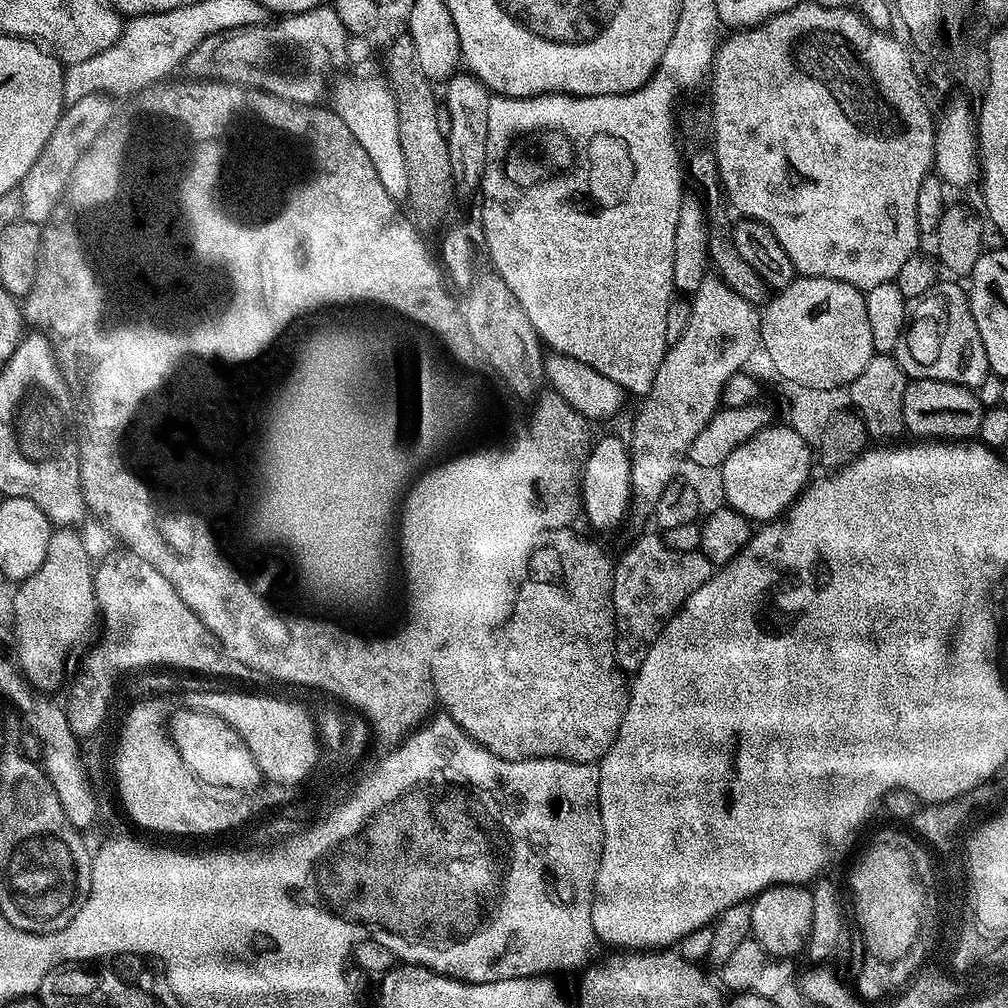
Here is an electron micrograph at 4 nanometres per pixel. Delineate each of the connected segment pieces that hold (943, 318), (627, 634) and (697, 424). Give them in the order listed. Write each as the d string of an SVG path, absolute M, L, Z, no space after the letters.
M938 282L911 305L904 339L894 356L906 376L914 380L954 382L973 390L980 390L990 380L986 346L982 346L982 334L978 334L968 305L968 292L956 284Z
M663 535L640 536L615 561L612 569L612 609L616 615L616 665L625 674L635 674L646 662L646 654L650 654L650 646L662 634L662 630L670 622L670 618L697 592L709 578L714 575L714 565L704 557L703 552L679 552L668 545Z
M708 275L702 282L702 286L698 286L698 290L691 295L690 303L692 305L692 309L690 310L690 322L686 326L682 338L678 338L678 342L671 344L668 351L664 353L662 362L658 366L658 374L654 374L654 382L650 386L648 393L639 401L640 409L637 410L636 417L632 420L632 440L630 439L632 470L631 495L635 497L637 501L638 499L645 500L648 506L656 504L663 490L666 489L666 486L677 479L681 465L684 464L688 455L690 442L694 442L694 438L698 438L698 434L702 434L702 430L708 425L710 418L713 414L719 412L722 407L724 384L732 375L745 367L744 363L746 363L755 352L758 352L758 345L760 344L760 312L758 311L757 305L746 302L746 298L738 298L738 294L734 294L734 290L730 290L725 286L716 275Z

